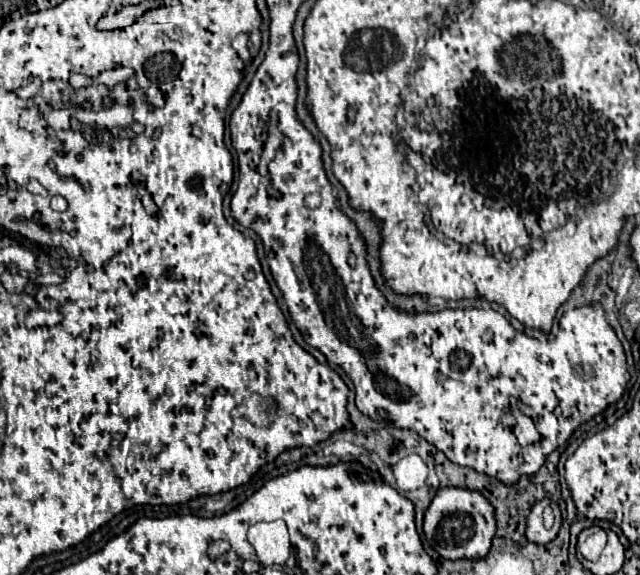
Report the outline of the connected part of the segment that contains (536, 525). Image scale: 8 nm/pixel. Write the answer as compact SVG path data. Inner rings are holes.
M544 498L544 500L536 502L536 504L532 506L530 514L528 514L526 538L528 538L530 542L534 542L534 544L548 544L548 542L552 542L552 540L557 537L560 524L562 524L562 516L560 516L558 506L556 506L550 498ZM546 506L552 506L552 508L554 508L554 516L556 516L556 522L554 522L554 526L552 526L550 530L546 530L544 524L542 524L542 510L544 510Z

